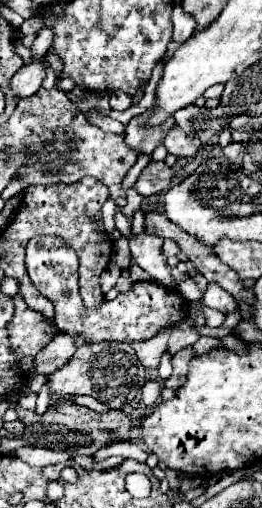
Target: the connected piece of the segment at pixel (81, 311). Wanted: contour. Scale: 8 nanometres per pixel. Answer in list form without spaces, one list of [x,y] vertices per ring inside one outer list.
[[[35,236],[27,244],[27,272],[37,290],[49,300],[53,300],[55,306],[55,324],[59,332],[67,332],[71,336],[83,336],[85,342],[143,342],[153,338],[165,328],[171,328],[187,318],[185,312],[185,300],[183,296],[167,288],[163,284],[145,280],[135,282],[129,292],[117,294],[115,300],[103,302],[99,308],[89,310],[85,308],[81,294],[79,294],[79,260],[71,246],[67,246],[59,236]]]

